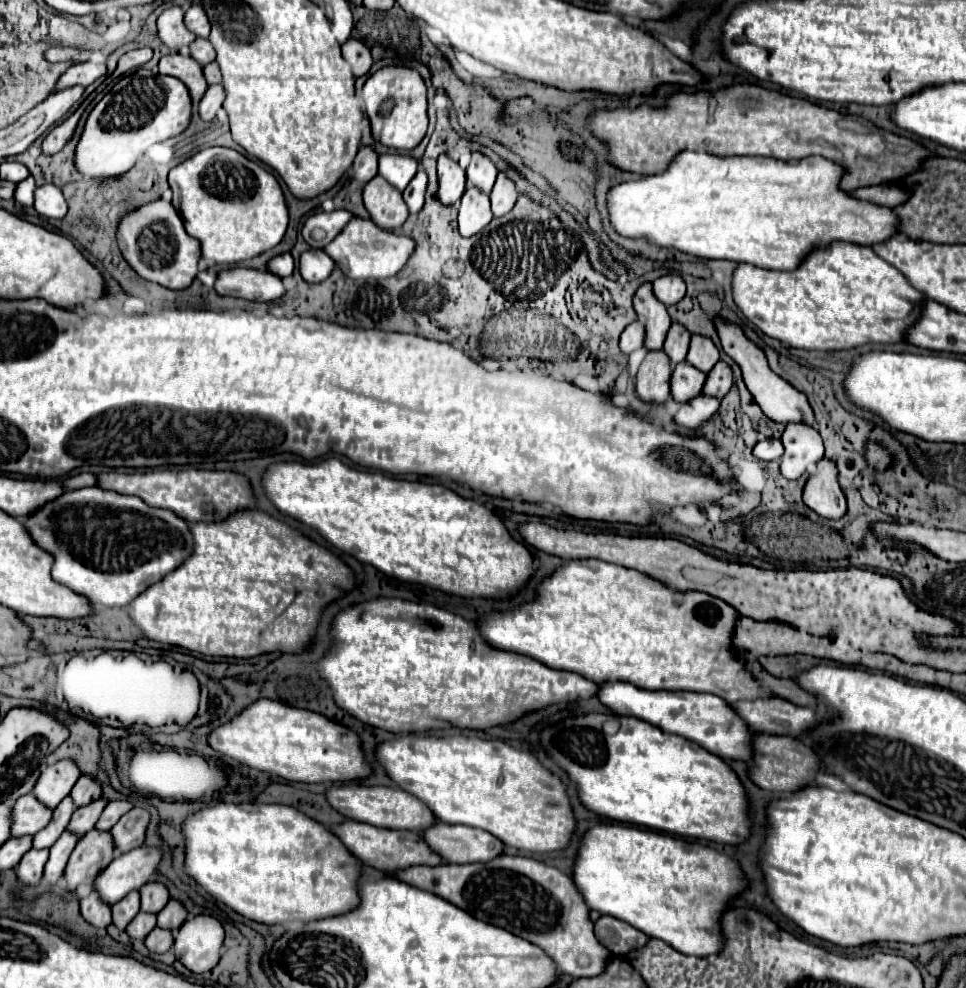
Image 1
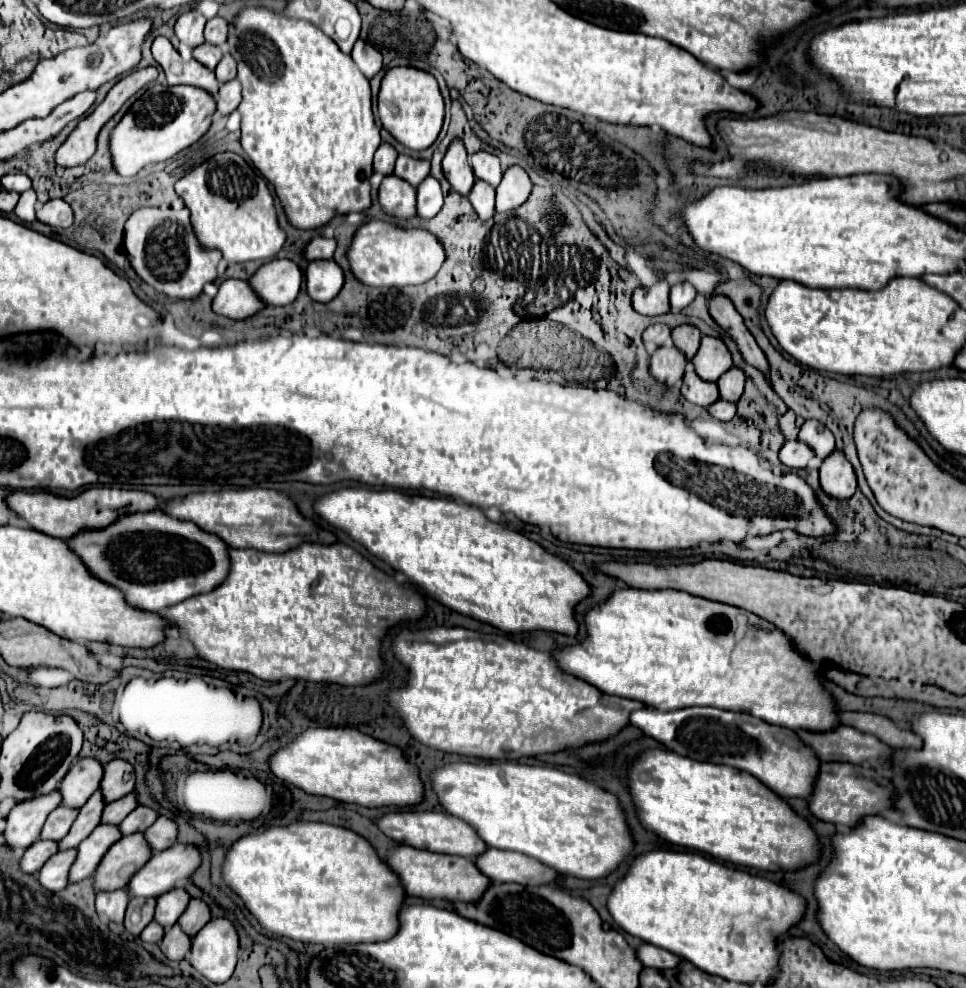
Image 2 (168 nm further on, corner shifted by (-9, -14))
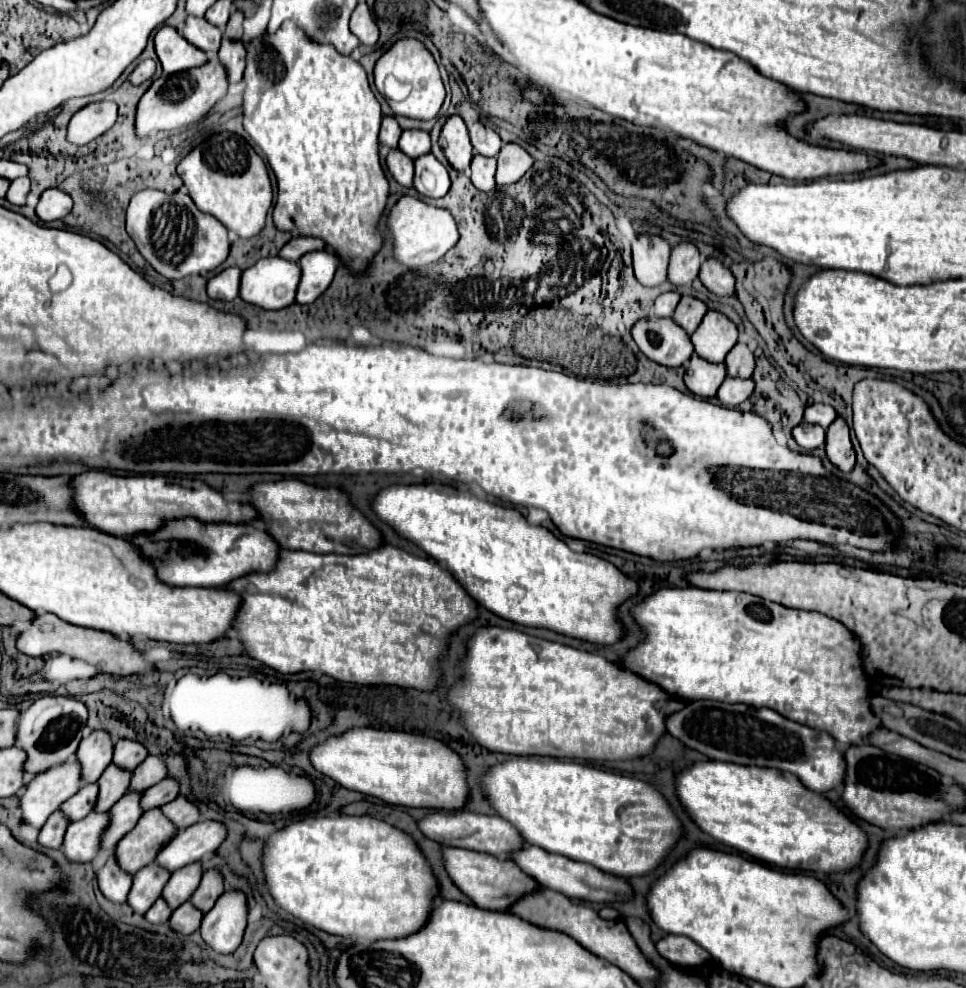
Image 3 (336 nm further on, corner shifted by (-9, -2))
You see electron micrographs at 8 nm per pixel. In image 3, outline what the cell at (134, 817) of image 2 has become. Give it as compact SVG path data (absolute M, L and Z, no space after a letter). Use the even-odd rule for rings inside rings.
M164 778L162 782L154 784L150 790L144 792L142 796L142 808L150 810L156 806L164 806L168 802L172 802L180 792L180 784L176 778Z

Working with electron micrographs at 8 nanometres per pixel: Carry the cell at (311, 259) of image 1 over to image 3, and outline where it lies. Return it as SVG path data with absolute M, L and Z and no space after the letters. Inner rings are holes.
M328 250L308 252L300 258L302 280L298 282L296 302L298 304L312 304L332 282L336 272L336 256Z

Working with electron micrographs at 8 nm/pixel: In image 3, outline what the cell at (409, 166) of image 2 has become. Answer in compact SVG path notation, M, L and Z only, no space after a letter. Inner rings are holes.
M404 130L398 142L398 148L410 158L418 158L430 152L430 132L426 130Z

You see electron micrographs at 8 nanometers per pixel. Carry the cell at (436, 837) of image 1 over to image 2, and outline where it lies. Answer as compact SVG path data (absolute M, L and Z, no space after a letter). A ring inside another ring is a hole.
M488 848L474 860L476 868L492 882L518 882L518 884L556 884L558 872L542 866L538 860L520 854Z

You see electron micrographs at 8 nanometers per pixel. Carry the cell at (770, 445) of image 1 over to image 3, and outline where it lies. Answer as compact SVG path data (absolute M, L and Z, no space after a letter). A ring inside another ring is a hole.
M808 422L798 424L792 434L794 434L794 440L796 440L802 448L806 448L806 450L824 446L824 440L826 440L826 430L824 430L822 426L808 424Z

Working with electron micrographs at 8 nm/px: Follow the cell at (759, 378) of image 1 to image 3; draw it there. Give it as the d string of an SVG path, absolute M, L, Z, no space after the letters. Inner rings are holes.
M706 258L700 268L700 280L702 284L712 290L718 296L730 296L734 294L734 276L728 266L724 266L716 258Z

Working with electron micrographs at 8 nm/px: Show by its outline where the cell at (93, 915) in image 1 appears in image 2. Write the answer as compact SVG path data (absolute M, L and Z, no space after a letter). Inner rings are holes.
M114 890L114 892L98 892L96 894L96 912L100 918L122 924L124 912L128 906L128 894L126 890Z

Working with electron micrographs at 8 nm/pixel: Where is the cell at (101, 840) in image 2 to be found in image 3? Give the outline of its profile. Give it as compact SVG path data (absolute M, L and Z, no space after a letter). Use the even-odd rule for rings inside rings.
M128 792L114 804L114 808L110 810L110 826L102 838L102 850L112 852L114 846L136 826L136 822L144 814L140 808L140 798L142 792Z

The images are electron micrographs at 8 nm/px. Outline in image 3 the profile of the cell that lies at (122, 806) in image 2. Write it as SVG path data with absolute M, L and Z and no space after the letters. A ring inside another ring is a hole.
M148 756L136 770L132 776L132 784L130 790L148 790L150 786L158 784L162 778L166 778L168 768L164 760L158 760L158 756Z

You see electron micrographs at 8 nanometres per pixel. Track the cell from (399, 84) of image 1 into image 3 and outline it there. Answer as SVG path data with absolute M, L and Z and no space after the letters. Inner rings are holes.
M414 38L396 40L378 58L378 62L374 64L374 84L382 92L386 102L392 106L394 114L402 114L402 116L408 116L408 118L430 120L438 114L438 110L444 102L444 84L442 84L442 78L440 78L440 72L438 72L438 64L432 58L430 50L420 40L414 40ZM390 80L392 80L392 86L388 86ZM402 82L410 82L410 84L402 84ZM388 98L392 98L392 100L388 100Z

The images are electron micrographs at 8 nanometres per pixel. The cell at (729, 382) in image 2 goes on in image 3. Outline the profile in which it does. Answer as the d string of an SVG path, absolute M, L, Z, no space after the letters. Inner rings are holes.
M738 342L732 352L726 356L726 368L730 376L736 378L748 378L754 372L754 354L750 352L750 348L742 342Z

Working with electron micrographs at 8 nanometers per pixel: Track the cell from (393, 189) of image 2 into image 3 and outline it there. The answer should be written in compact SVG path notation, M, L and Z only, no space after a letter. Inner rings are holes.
M390 148L388 156L386 156L386 166L392 172L392 176L396 178L398 184L402 186L412 186L412 178L414 178L414 160L410 160L402 150L398 148Z

